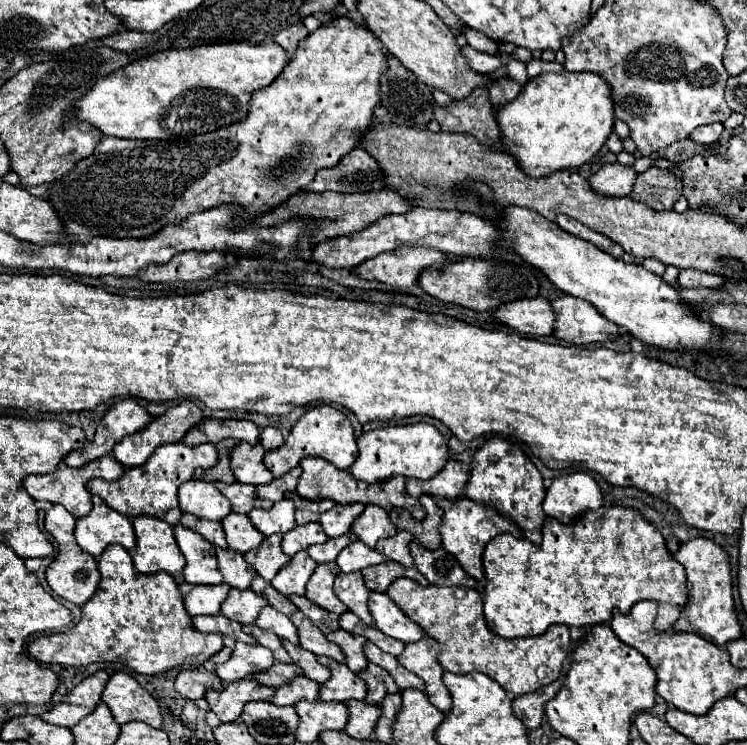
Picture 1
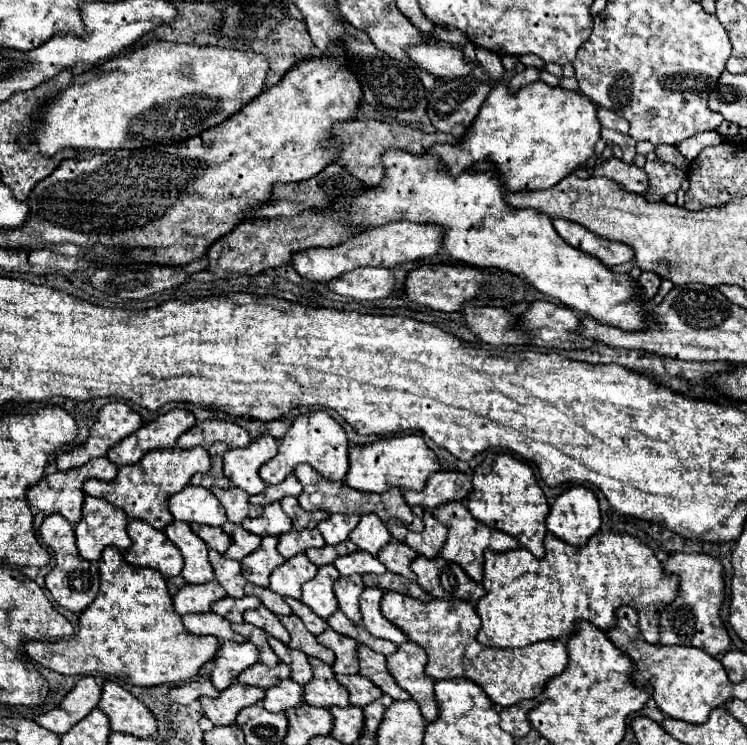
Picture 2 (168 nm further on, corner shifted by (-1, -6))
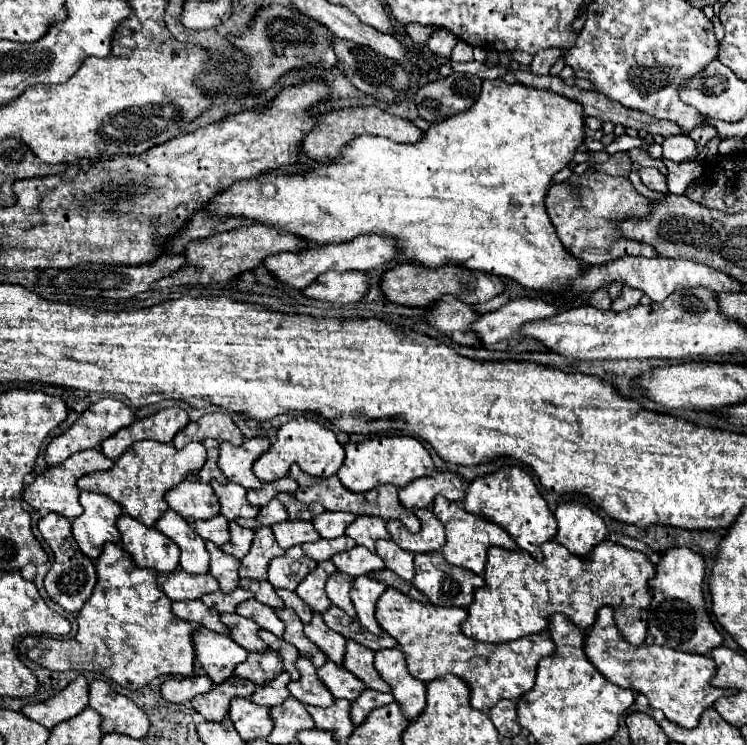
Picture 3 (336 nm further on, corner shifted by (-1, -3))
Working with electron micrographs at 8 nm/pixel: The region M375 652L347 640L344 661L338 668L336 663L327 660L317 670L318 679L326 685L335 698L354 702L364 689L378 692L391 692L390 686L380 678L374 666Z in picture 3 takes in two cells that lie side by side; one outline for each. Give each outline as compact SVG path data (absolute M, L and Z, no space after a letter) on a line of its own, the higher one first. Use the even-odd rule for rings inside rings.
M347 640L342 668L355 675L364 682L368 689L378 692L391 692L390 686L380 678L374 666L375 652L356 643Z
M327 660L326 663L317 670L318 679L326 685L330 693L335 698L342 698L354 702L357 697L367 689L364 682L357 679L355 675L346 671L342 667L338 668L336 663Z

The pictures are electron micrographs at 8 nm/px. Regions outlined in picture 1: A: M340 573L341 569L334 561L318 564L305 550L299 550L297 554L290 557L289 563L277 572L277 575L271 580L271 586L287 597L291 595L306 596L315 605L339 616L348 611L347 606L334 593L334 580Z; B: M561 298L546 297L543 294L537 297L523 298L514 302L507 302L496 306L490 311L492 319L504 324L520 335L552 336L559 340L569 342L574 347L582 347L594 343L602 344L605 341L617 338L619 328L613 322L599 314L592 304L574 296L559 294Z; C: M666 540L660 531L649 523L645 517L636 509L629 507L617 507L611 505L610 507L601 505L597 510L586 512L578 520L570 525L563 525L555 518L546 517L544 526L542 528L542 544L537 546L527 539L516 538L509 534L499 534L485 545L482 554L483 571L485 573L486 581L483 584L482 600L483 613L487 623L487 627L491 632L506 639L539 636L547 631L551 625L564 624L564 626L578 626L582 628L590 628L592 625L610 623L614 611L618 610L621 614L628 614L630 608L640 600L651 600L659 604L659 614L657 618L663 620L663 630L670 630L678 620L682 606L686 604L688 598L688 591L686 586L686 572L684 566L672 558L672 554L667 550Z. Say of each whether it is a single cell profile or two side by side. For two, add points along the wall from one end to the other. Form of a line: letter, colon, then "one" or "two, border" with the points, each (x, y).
A: two, border (318, 564), (306, 582), (305, 595)
B: two, border (550, 298), (549, 307), (554, 315), (553, 334)
C: one

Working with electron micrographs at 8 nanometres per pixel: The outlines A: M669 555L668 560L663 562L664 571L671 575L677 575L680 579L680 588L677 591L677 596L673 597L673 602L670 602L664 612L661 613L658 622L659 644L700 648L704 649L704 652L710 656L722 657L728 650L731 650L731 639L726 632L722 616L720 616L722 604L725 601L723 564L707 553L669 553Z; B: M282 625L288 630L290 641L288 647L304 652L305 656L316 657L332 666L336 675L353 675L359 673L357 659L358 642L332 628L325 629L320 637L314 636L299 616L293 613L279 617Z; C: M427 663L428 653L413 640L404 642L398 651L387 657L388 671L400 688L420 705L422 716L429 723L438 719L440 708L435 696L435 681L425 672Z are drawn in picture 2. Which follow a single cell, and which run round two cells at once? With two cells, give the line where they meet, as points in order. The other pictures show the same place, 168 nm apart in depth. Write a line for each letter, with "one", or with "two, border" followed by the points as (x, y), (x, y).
A: one
B: two, border (317, 637), (323, 645), (333, 652), (335, 658), (332, 665)
C: one

